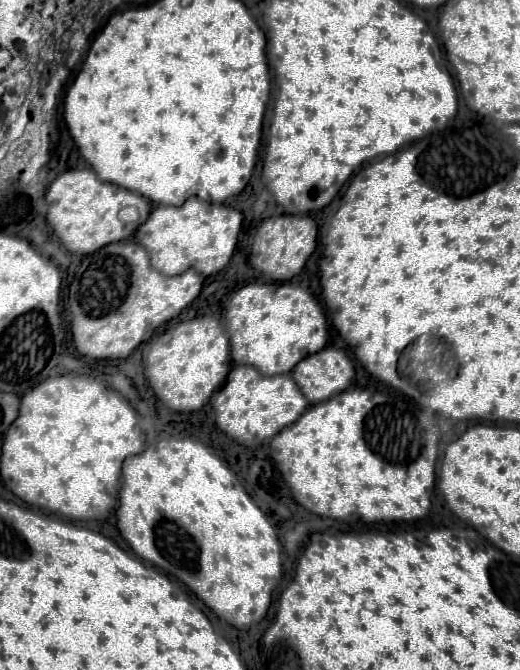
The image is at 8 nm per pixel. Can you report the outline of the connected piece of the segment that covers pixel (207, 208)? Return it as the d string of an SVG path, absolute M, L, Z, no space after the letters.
M189 198L183 206L155 206L149 218L135 230L135 240L149 252L151 266L165 276L177 276L189 268L211 276L229 264L241 222L243 216L235 208Z

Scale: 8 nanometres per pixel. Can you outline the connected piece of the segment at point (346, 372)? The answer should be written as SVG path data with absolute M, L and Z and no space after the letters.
M327 346L321 352L303 358L293 368L291 376L309 404L317 404L335 396L335 392L349 388L355 376L355 368L343 350Z

